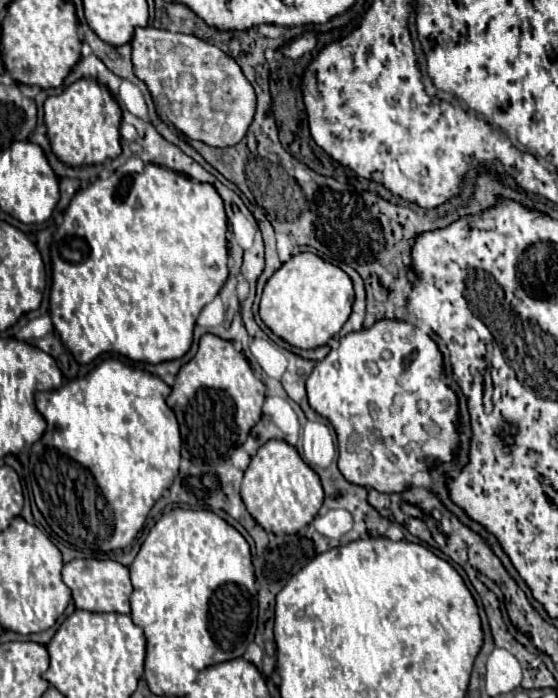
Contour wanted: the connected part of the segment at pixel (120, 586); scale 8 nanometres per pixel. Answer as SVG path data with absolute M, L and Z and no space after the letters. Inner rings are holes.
M71 560L63 566L63 582L71 588L73 602L79 610L129 614L129 594L133 590L129 568L115 560Z

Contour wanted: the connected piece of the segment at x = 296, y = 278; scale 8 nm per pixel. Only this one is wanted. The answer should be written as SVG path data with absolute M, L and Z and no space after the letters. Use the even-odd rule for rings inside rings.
M311 252L295 254L265 284L259 302L259 316L273 334L299 350L325 346L329 338L339 334L353 306L351 278L337 266L321 260Z

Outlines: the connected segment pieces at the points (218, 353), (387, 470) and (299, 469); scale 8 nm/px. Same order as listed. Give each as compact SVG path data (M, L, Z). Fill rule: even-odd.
M205 334L199 340L197 354L179 370L167 398L181 428L181 456L197 466L225 460L235 448L245 444L249 430L259 422L263 400L265 384L253 374L243 354L229 340Z
M381 320L375 322L369 330L361 330L361 332L351 332L347 336L341 338L339 348L331 350L321 362L317 362L317 366L313 368L311 376L307 378L307 398L309 398L309 406L321 414L323 418L327 418L331 422L331 426L337 432L337 448L339 448L339 470L343 472L343 476L359 486L369 486L375 488L379 492L403 492L411 486L411 476L419 470L429 470L433 468L437 462L449 462L453 458L453 452L457 452L457 444L459 444L459 434L457 434L457 396L455 392L447 386L447 378L443 372L443 358L441 352L437 348L437 344L423 332L421 326L413 326L407 322L399 322L399 320Z
M269 440L259 448L259 452L251 458L251 464L247 468L247 474L241 484L241 496L245 492L245 506L249 514L255 518L255 522L265 530L273 534L295 534L303 526L311 524L311 520L317 516L321 504L323 504L323 488L319 476L301 460L299 452L289 446L285 440Z

